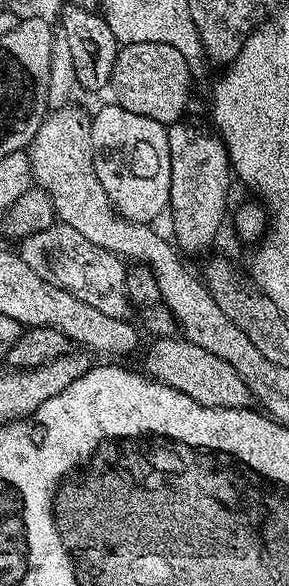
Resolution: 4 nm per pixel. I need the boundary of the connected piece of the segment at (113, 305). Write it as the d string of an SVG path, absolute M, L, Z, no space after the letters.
M54 224L42 232L32 234L19 243L20 259L42 280L70 292L70 296L78 296L82 304L90 304L90 308L98 308L105 316L127 319L130 311L128 289L124 283L126 277L125 263L116 254L106 252L106 248L98 248L98 244L90 244L82 232L74 232L74 228L63 224Z

